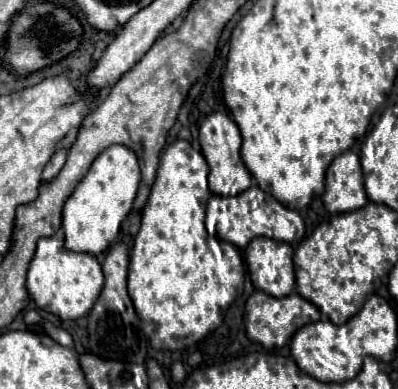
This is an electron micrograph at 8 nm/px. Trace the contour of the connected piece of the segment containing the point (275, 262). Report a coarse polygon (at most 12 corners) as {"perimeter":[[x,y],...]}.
{"perimeter":[[255,237],[251,281],[267,295],[295,289],[293,247]]}

